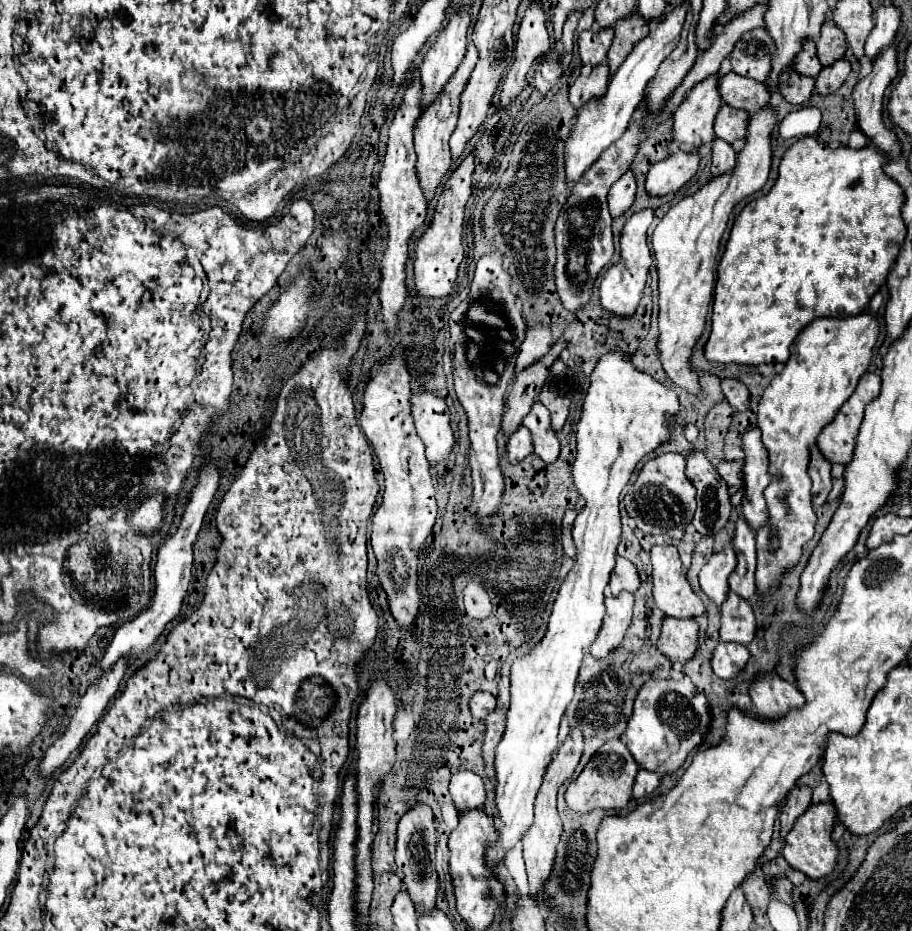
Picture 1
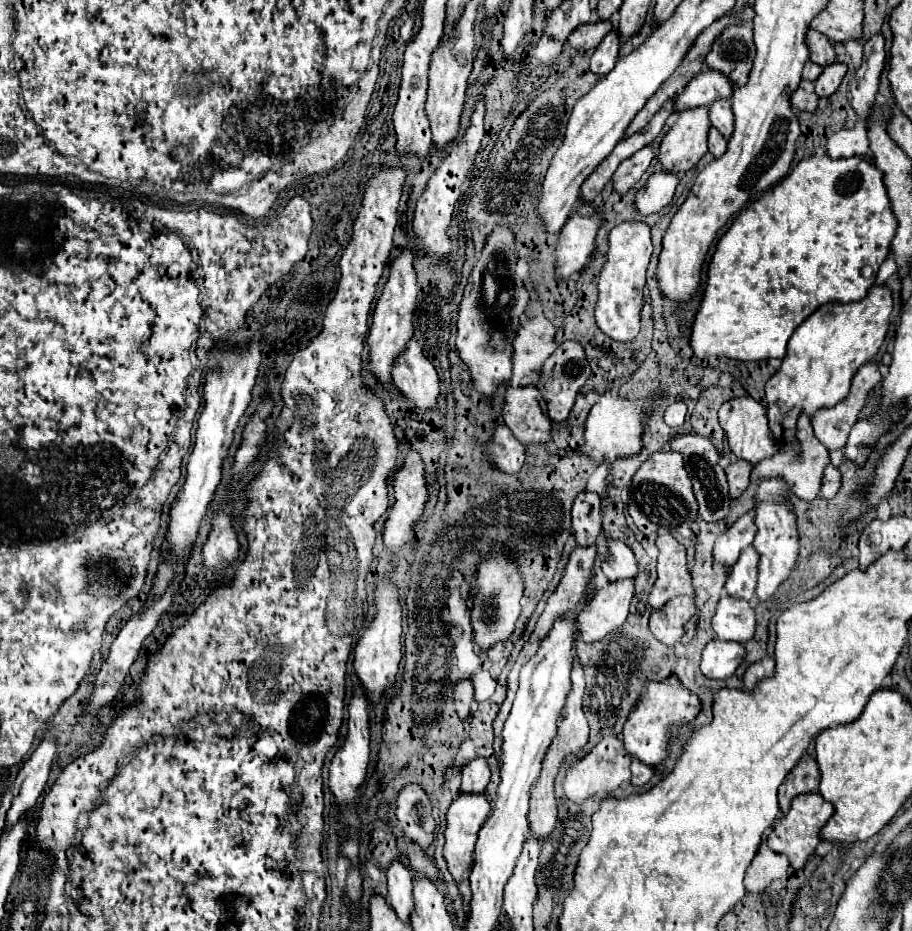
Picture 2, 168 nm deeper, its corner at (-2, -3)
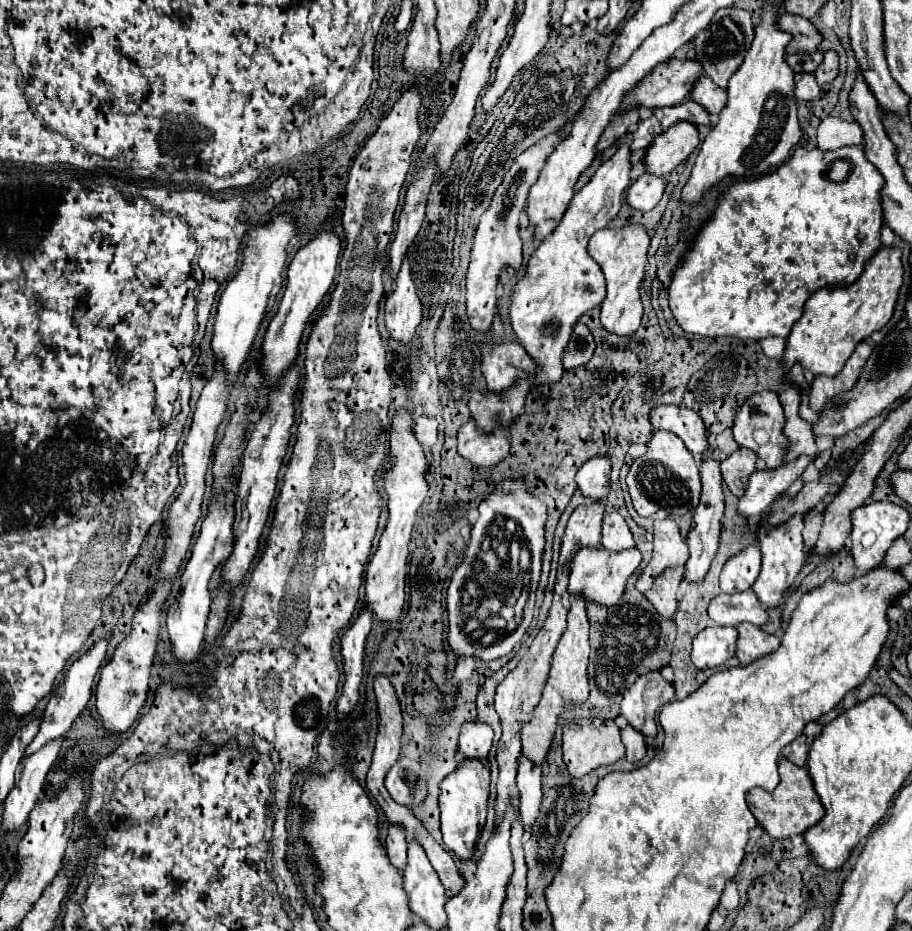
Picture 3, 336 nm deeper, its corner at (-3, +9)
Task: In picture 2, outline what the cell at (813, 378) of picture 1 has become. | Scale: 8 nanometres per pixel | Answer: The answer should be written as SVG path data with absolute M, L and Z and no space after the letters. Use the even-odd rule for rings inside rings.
M873 286L859 302L821 306L805 324L801 324L801 328L797 328L797 332L793 332L781 368L765 384L767 420L777 444L785 442L795 454L801 454L801 444L797 440L799 416L807 414L813 418L817 410L833 408L847 398L855 372L881 348L891 310L893 300L887 286Z

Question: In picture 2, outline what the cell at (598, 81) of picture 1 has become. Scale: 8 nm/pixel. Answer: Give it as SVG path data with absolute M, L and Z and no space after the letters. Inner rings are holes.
M613 30L609 32L609 36L605 36L599 48L595 48L591 56L591 72L601 78L607 76L615 66L617 54L619 54L619 36L617 36L617 30Z

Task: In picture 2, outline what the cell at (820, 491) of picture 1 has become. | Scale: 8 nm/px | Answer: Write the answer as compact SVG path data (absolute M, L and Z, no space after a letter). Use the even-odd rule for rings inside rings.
M807 416L801 418L799 428L797 428L797 438L801 440L803 446L803 454L797 458L793 456L793 452L789 452L789 448L779 448L779 452L767 460L761 460L759 464L753 466L751 472L751 480L759 480L763 476L785 476L785 480L789 480L789 488L795 496L803 498L803 500L815 500L821 492L821 484L823 484L823 472L829 466L829 450L823 448L823 444L813 436L813 428L811 428L811 420Z

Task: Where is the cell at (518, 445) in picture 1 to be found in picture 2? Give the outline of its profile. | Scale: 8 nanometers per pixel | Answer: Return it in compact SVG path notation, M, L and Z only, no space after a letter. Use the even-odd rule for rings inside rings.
M499 426L493 434L493 456L495 464L505 474L517 474L525 462L525 446L509 432L509 428Z

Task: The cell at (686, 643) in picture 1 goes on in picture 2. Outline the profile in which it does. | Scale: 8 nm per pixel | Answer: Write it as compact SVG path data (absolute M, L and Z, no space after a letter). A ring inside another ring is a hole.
M677 596L665 608L653 610L649 628L653 636L663 642L665 646L673 648L681 642L685 634L685 624L691 620L691 616L697 614L697 606L691 596Z

